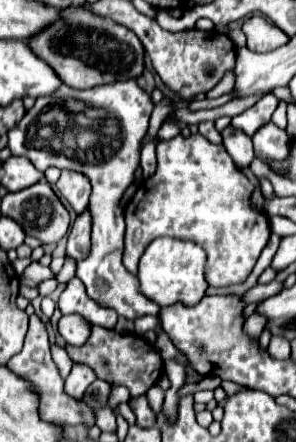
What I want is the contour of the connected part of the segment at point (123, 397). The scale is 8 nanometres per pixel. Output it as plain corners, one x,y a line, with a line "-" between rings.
120,386
120,388
114,388
114,390
112,390
110,406
116,408
120,402
128,402
128,400
130,400
130,390
126,390
126,386

